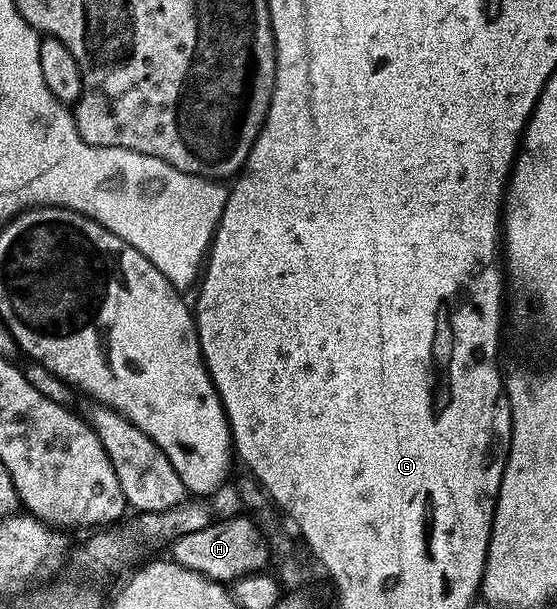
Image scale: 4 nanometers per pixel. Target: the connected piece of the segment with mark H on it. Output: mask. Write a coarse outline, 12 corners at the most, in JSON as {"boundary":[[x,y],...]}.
{"boundary":[[248,517],[213,520],[171,542],[171,560],[230,583],[265,568]]}

